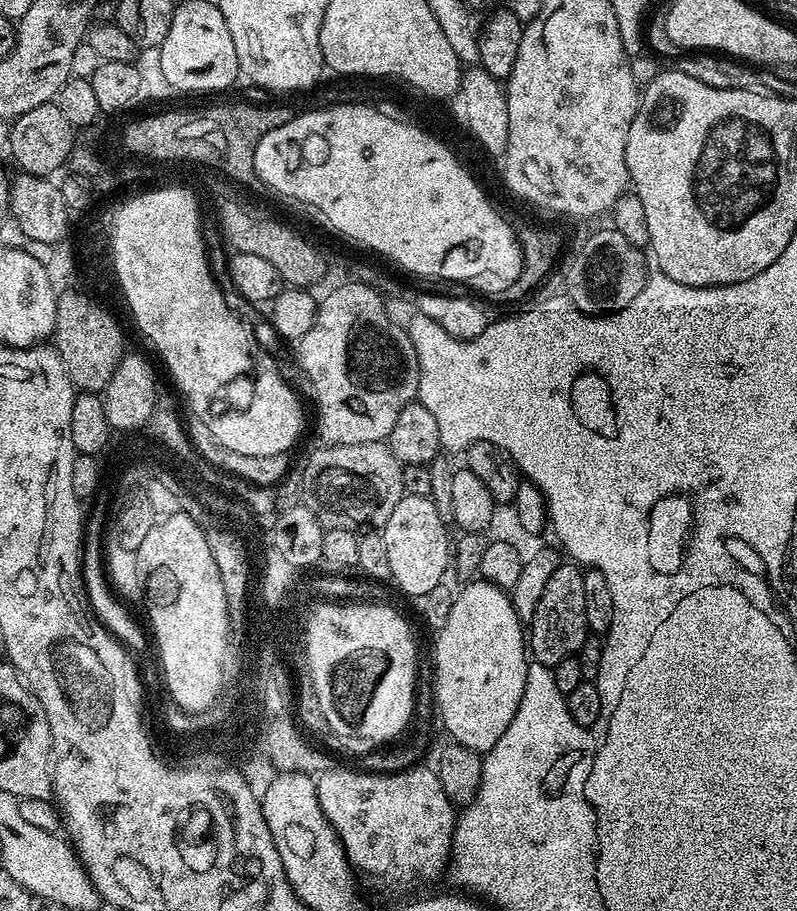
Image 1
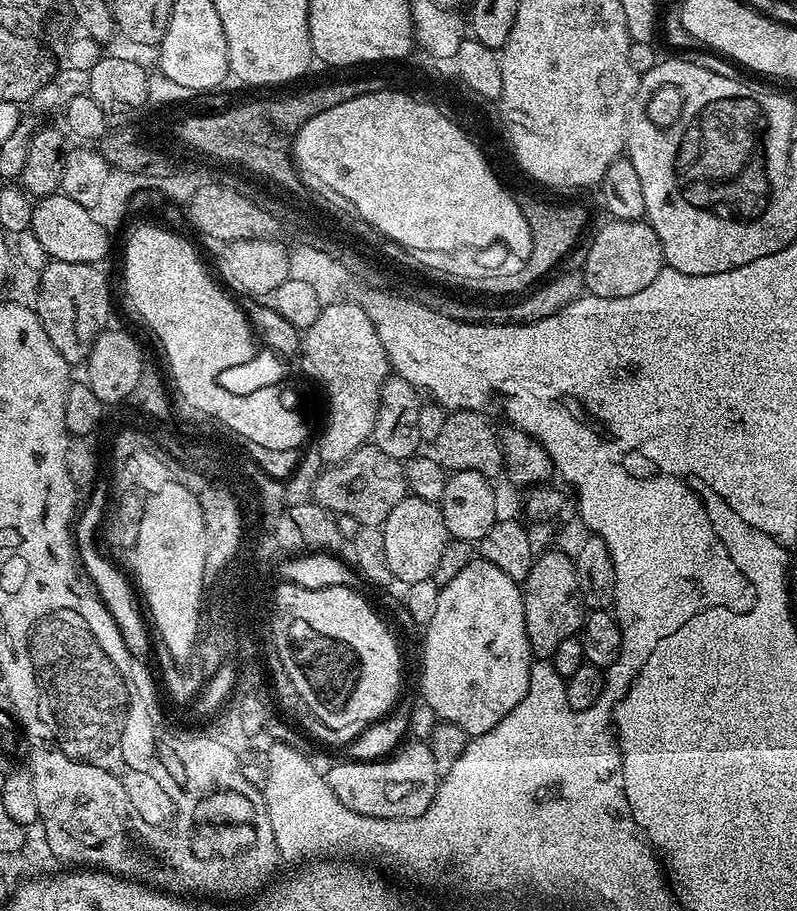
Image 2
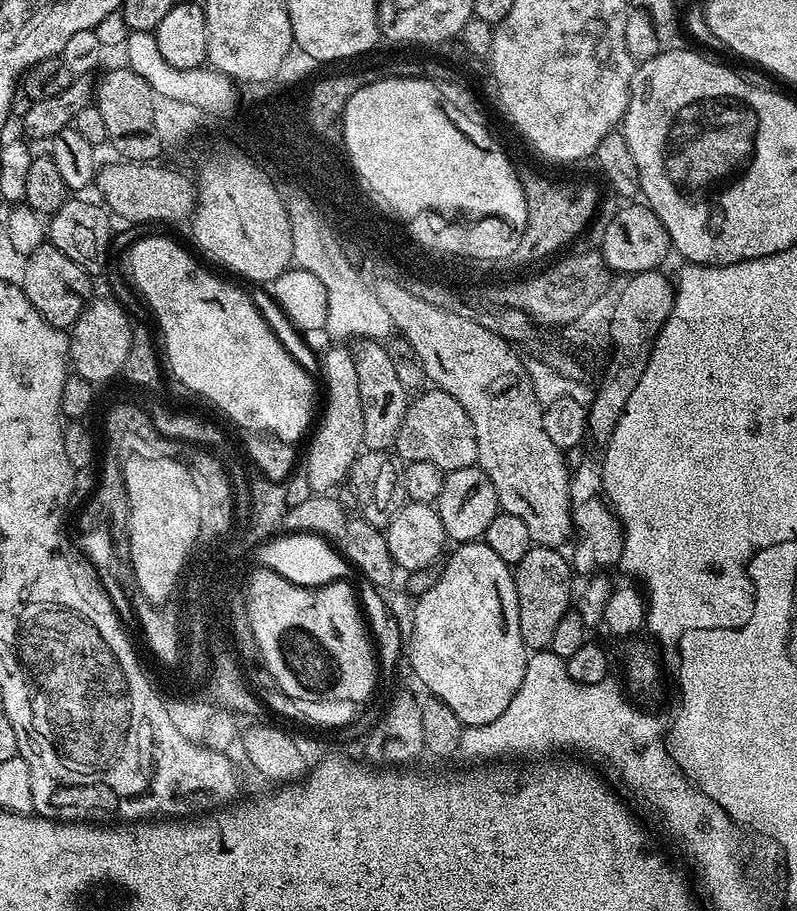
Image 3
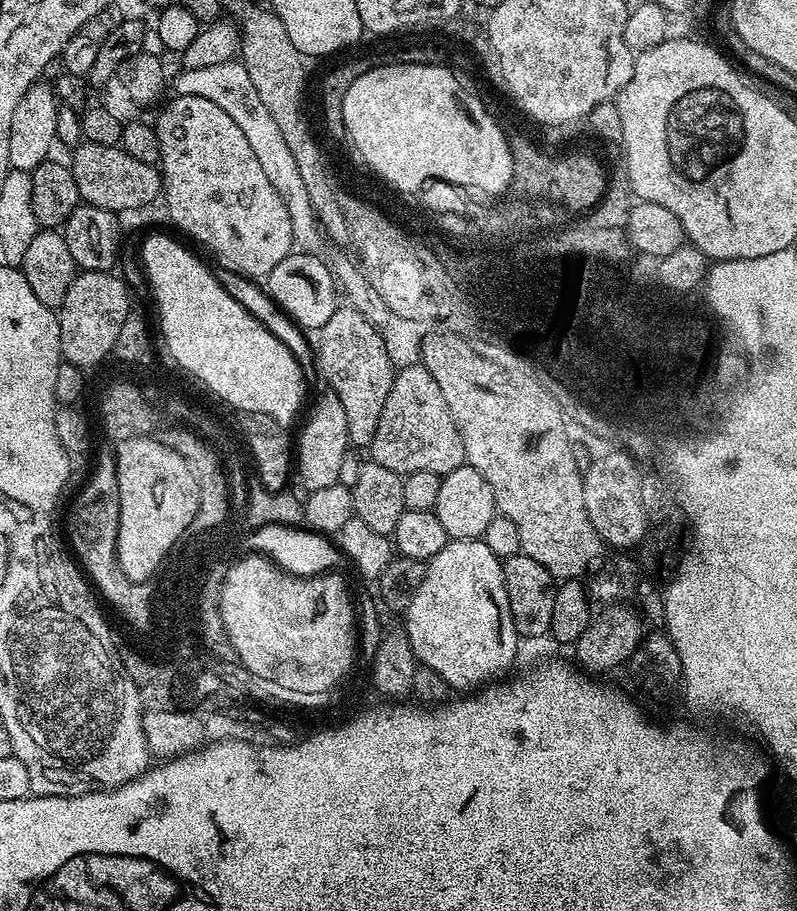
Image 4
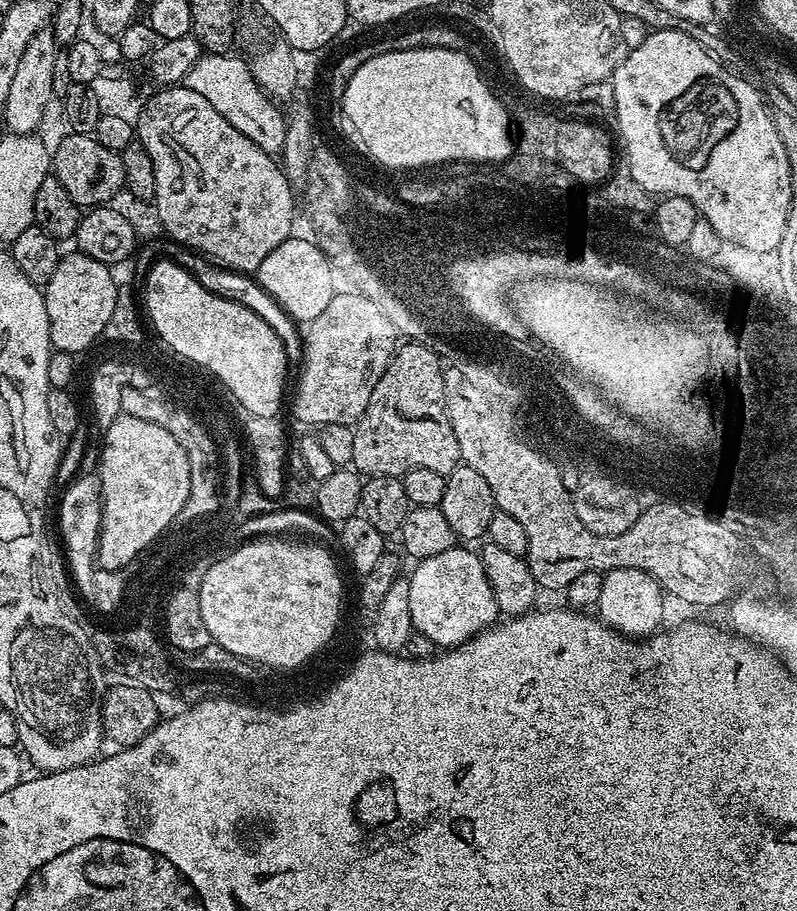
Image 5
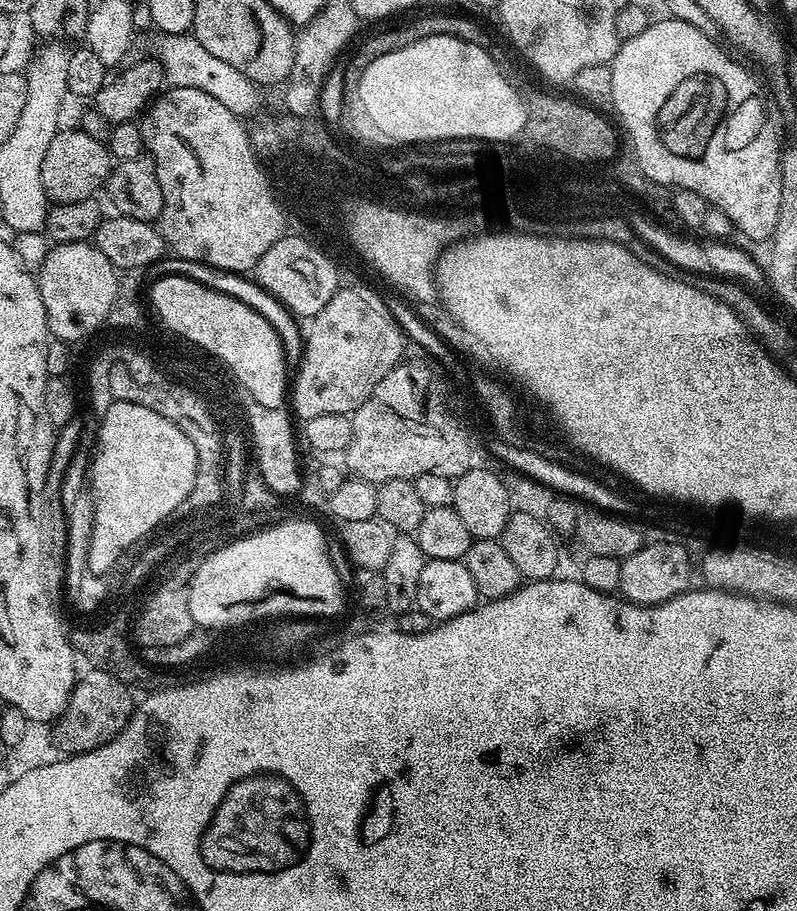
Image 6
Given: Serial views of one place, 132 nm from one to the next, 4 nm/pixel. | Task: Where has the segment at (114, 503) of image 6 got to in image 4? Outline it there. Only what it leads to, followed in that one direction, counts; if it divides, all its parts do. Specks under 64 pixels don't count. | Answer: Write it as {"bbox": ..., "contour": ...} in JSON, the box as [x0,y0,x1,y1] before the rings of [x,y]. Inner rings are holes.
{"bbox":[115,437,199,584],"contour":[[[131,437],[115,447],[120,499],[116,563],[126,578],[144,584],[161,571],[165,556],[177,541],[176,532],[194,520],[199,504],[198,485],[187,463],[158,438]]]}

